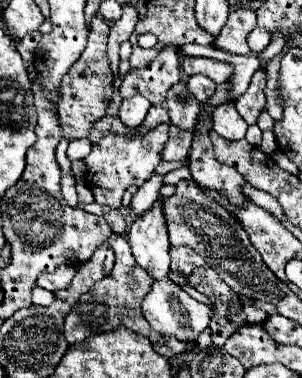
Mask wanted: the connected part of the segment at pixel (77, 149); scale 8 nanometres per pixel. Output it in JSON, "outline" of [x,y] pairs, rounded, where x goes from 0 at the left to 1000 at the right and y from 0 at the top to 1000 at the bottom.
{"outline":[[[265,365],[265,370],[238,370],[232,376],[219,407],[225,407],[232,423],[258,423],[258,418],[291,413],[298,397],[305,397],[305,386],[291,386],[291,365]]]}

